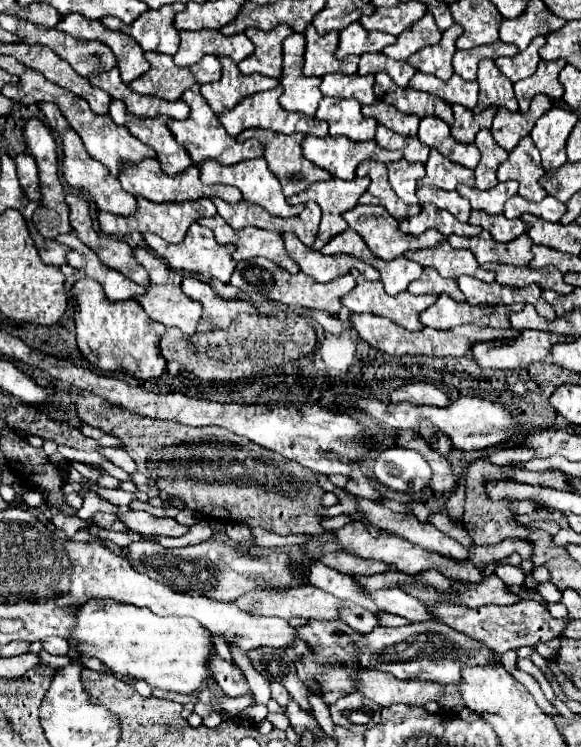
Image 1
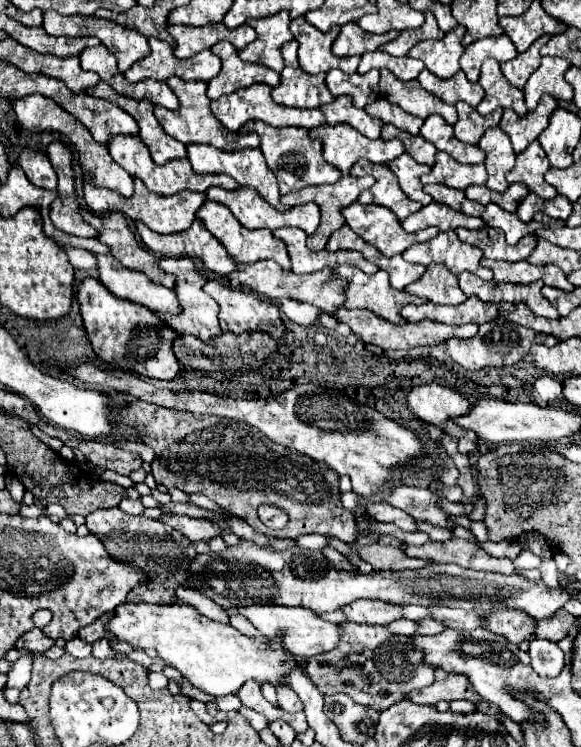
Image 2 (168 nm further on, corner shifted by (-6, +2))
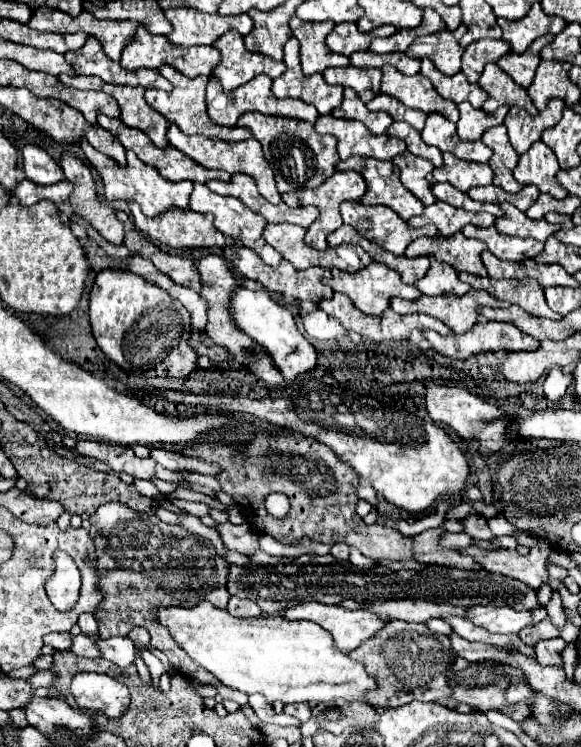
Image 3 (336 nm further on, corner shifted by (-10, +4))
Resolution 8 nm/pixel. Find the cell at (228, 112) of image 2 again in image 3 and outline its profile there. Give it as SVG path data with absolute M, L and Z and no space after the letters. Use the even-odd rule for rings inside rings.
M262 74L262 76L252 78L248 84L238 86L238 88L232 90L232 92L224 92L222 86L220 86L214 78L210 78L208 88L206 88L208 116L210 116L216 124L220 124L220 126L236 126L236 120L238 120L244 112L260 112L260 114L266 114L266 116L282 116L282 118L286 116L286 118L304 120L304 122L310 122L310 124L314 124L314 122L320 118L318 110L314 110L314 106L310 106L310 104L306 104L306 102L302 102L302 100L288 100L288 98L286 98L286 100L278 100L278 98L274 98L270 86L272 86L272 80L270 80L266 74Z

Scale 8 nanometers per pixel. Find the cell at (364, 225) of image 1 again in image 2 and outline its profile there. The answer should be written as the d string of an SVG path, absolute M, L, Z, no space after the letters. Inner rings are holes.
M354 202L342 210L342 216L360 238L376 246L388 258L402 254L406 248L412 246L412 242L432 238L436 232L436 228L426 228L416 234L406 234L396 216L388 208L376 204L364 206L360 202Z

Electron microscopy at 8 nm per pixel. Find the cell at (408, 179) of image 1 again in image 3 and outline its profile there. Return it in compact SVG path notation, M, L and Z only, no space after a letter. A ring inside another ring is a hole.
M404 152L398 158L394 158L394 164L400 168L400 180L402 184L424 202L424 206L430 206L436 202L434 194L430 192L430 184L426 182L426 174L434 170L434 164L426 158L414 156L412 152Z

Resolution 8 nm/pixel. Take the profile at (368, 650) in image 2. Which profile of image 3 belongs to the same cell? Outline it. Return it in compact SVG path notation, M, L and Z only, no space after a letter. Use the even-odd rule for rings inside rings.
M392 620L388 622L374 638L368 638L358 650L350 652L350 658L362 662L368 674L374 674L378 686L366 690L366 702L370 706L392 708L404 706L412 700L422 702L446 702L450 686L446 674L456 658L456 652L450 646L448 636L430 632L424 624Z

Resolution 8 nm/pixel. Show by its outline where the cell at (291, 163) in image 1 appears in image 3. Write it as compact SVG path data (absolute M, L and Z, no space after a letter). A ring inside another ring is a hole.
M246 112L240 120L238 126L250 128L254 138L262 144L264 156L268 164L274 170L278 192L290 192L294 186L318 186L326 178L330 178L336 172L336 162L338 152L336 152L336 138L334 136L320 136L316 134L314 126L302 120L292 120L292 118L274 118L274 116L264 116L258 112Z

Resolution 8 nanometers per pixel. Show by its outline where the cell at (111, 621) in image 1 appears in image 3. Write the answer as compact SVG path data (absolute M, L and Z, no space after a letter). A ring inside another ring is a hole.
M200 602L192 608L180 606L158 606L156 620L160 626L168 628L172 640L204 670L214 674L224 686L244 692L244 694L264 694L264 698L272 704L276 700L284 704L292 702L308 702L316 704L334 704L336 700L356 702L362 700L366 688L374 688L376 680L366 674L360 662L350 660L346 654L336 650L330 634L320 628L316 622L308 620L284 620L282 616L260 616L260 618L234 618L226 610L212 606L210 602Z

